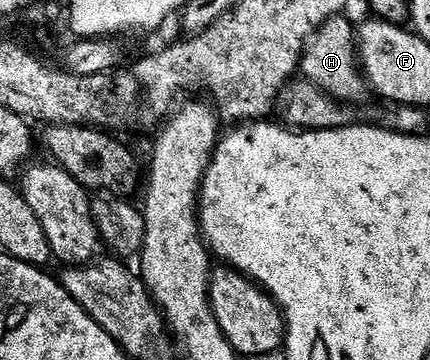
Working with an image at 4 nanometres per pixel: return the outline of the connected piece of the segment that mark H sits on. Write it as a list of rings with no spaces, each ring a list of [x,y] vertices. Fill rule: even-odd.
[[[338,16],[324,22],[318,28],[301,55],[299,70],[304,81],[315,84],[327,96],[331,96],[337,102],[354,104],[353,102],[361,102],[365,97],[370,97],[371,90],[359,65],[354,23],[349,23],[347,19],[348,17]]]

